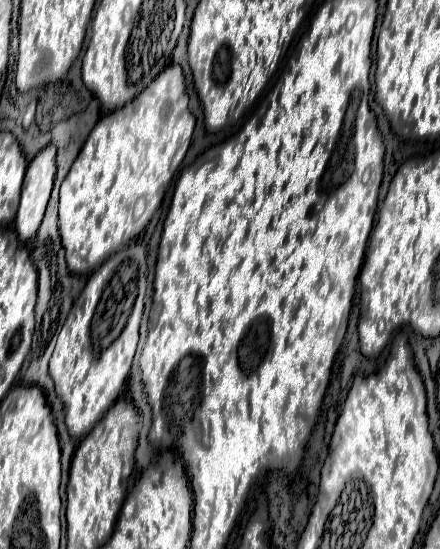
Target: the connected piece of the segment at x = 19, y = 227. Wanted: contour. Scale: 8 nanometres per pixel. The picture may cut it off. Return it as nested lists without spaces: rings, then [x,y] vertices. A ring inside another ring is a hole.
[[[48,145],[32,159],[32,163],[26,169],[22,199],[16,215],[16,231],[20,241],[32,239],[42,223],[56,175],[54,157],[56,157],[56,147]]]

